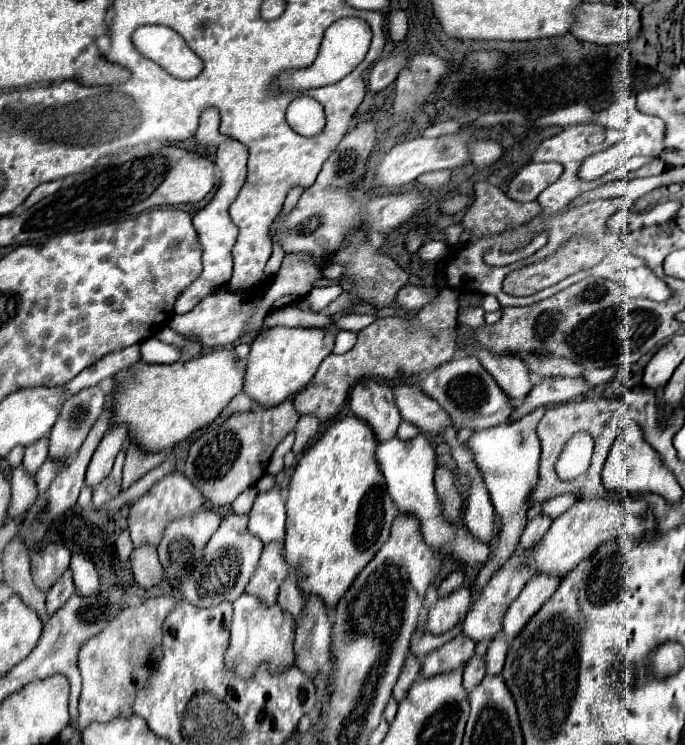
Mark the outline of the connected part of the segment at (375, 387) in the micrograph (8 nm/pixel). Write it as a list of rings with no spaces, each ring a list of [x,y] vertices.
[[[362,380],[352,388],[350,410],[356,418],[364,420],[372,428],[378,442],[396,436],[402,422],[392,388],[378,384],[376,380]]]

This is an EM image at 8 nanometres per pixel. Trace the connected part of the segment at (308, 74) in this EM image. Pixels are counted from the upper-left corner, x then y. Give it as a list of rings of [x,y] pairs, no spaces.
[[[360,18],[338,20],[326,30],[316,62],[310,68],[280,74],[280,80],[276,80],[276,86],[280,86],[282,90],[300,90],[300,88],[308,90],[308,88],[334,84],[334,82],[342,80],[344,76],[348,76],[364,60],[364,56],[368,52],[368,46],[370,46],[370,40],[372,40],[372,32],[370,32],[370,28],[364,20],[360,20]]]

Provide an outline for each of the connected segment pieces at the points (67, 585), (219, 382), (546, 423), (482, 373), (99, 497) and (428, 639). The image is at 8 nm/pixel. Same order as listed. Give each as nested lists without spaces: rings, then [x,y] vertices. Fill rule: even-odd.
[[[66,570],[62,578],[48,590],[46,596],[46,608],[48,614],[54,614],[70,596],[74,594],[74,582],[72,582],[72,570]]]
[[[226,348],[174,364],[136,362],[110,380],[112,388],[108,390],[108,400],[112,422],[128,426],[126,446],[136,444],[144,452],[170,450],[218,418],[224,406],[244,390],[244,372],[246,360],[240,360]]]
[[[584,398],[580,402],[568,402],[568,404],[560,404],[554,408],[548,408],[546,414],[542,416],[542,420],[538,422],[538,436],[542,442],[542,460],[540,460],[540,482],[532,492],[532,504],[540,504],[546,502],[558,494],[566,494],[566,492],[576,492],[582,498],[614,498],[602,484],[602,468],[606,462],[606,456],[616,440],[616,436],[624,430],[624,426],[632,420],[632,410],[634,408],[626,408],[626,406],[616,406],[620,400],[606,400],[606,398]],[[586,430],[590,432],[590,436],[596,440],[594,446],[594,456],[592,456],[592,464],[590,470],[586,472],[584,480],[572,480],[572,482],[562,482],[556,472],[554,472],[554,464],[566,444],[566,440],[574,434]]]
[[[474,356],[452,358],[448,364],[442,364],[440,368],[432,370],[422,380],[422,392],[432,400],[436,400],[450,414],[452,422],[456,424],[456,430],[462,428],[484,430],[484,428],[500,426],[512,414],[510,398],[500,390],[500,386],[492,380],[492,376]]]
[[[122,450],[122,452],[116,456],[116,462],[114,462],[114,468],[112,468],[110,476],[108,476],[102,484],[98,484],[98,486],[94,488],[94,498],[92,498],[94,508],[100,508],[104,502],[108,502],[108,500],[112,500],[114,496],[118,496],[118,494],[120,494],[124,456],[126,456],[126,452]]]
[[[456,626],[454,630],[450,630],[450,632],[446,632],[446,634],[440,634],[440,636],[432,636],[430,632],[426,632],[416,644],[410,646],[410,654],[416,656],[418,660],[424,660],[426,654],[430,654],[432,650],[436,650],[436,646],[442,646],[444,642],[452,640],[458,632],[460,632],[460,626]]]

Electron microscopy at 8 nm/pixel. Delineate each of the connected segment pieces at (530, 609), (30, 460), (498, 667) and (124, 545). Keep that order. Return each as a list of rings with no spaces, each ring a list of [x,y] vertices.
[[[550,574],[536,576],[524,586],[524,590],[510,604],[504,616],[502,632],[508,636],[508,640],[512,640],[524,628],[524,624],[542,608],[542,604],[556,592],[558,586],[560,586],[560,578]]]
[[[48,438],[46,440],[38,440],[36,444],[30,444],[26,448],[22,466],[24,466],[24,470],[30,476],[34,476],[40,470],[40,466],[46,462],[46,458],[48,458]]]
[[[498,634],[492,640],[492,644],[490,644],[488,652],[486,652],[486,672],[488,672],[488,676],[494,676],[494,674],[502,672],[506,652],[508,652],[508,640],[504,638],[504,634]]]
[[[124,530],[118,540],[116,540],[116,550],[118,550],[118,556],[120,560],[128,560],[130,552],[132,552],[132,540],[130,540],[130,532]]]

